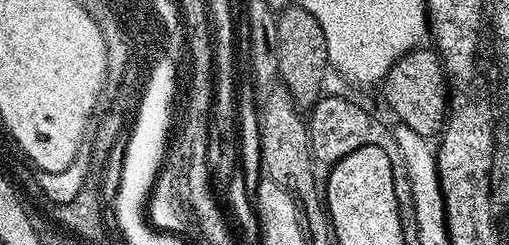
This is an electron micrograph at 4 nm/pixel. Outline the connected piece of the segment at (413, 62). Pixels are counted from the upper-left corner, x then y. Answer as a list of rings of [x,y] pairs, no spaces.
[[[425,48],[412,49],[400,57],[385,74],[383,84],[385,101],[389,104],[390,111],[398,117],[396,120],[421,137],[433,139],[444,130],[447,110],[451,104],[451,89],[440,56],[432,48]]]

